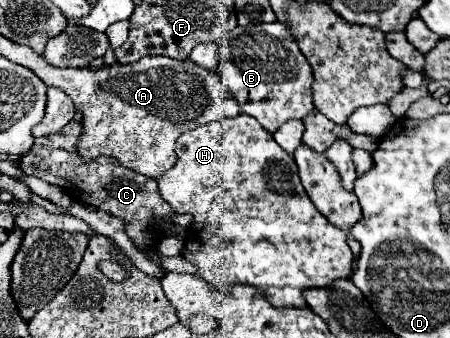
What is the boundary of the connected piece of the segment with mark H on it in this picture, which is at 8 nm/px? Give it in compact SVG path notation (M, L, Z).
M239 114L239 116L233 116L233 118L223 118L223 120L217 120L217 122L209 122L205 126L197 126L193 130L187 130L177 138L175 152L177 152L177 164L157 178L159 192L161 192L163 200L167 200L177 214L191 214L193 216L193 224L187 228L187 234L185 234L185 250L181 250L181 256L187 262L195 264L195 268L197 268L195 276L201 278L203 282L207 282L213 290L229 292L237 284L247 284L247 286L255 286L257 290L261 290L261 294L275 308L307 308L307 302L303 298L303 290L307 290L307 288L327 288L333 280L351 276L351 272L353 272L353 254L349 250L345 232L339 232L339 228L329 224L327 218L323 218L321 212L311 204L307 192L299 184L299 174L297 174L293 156L289 156L273 140L273 134L269 134L253 116Z

